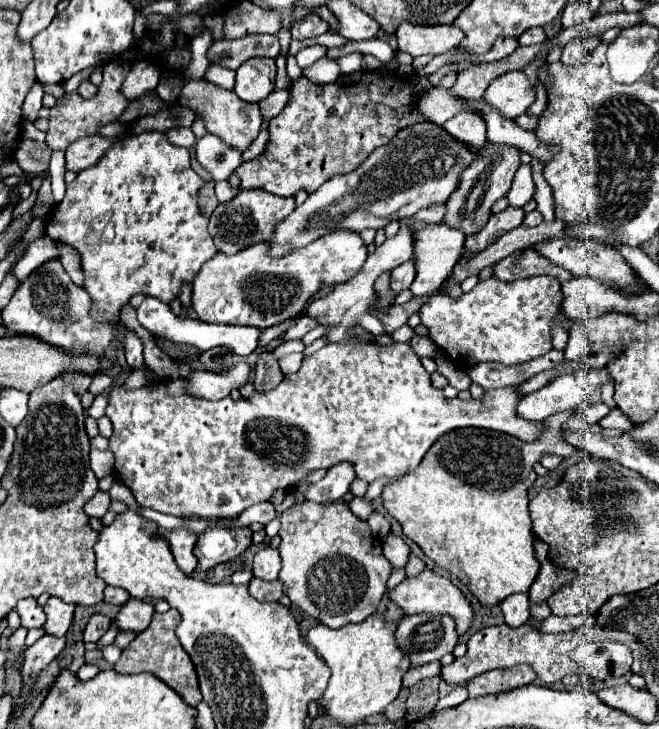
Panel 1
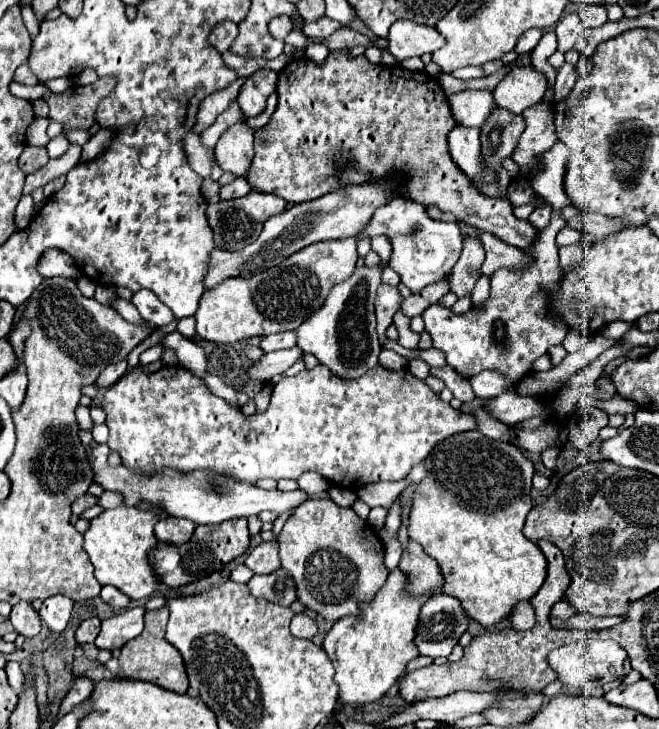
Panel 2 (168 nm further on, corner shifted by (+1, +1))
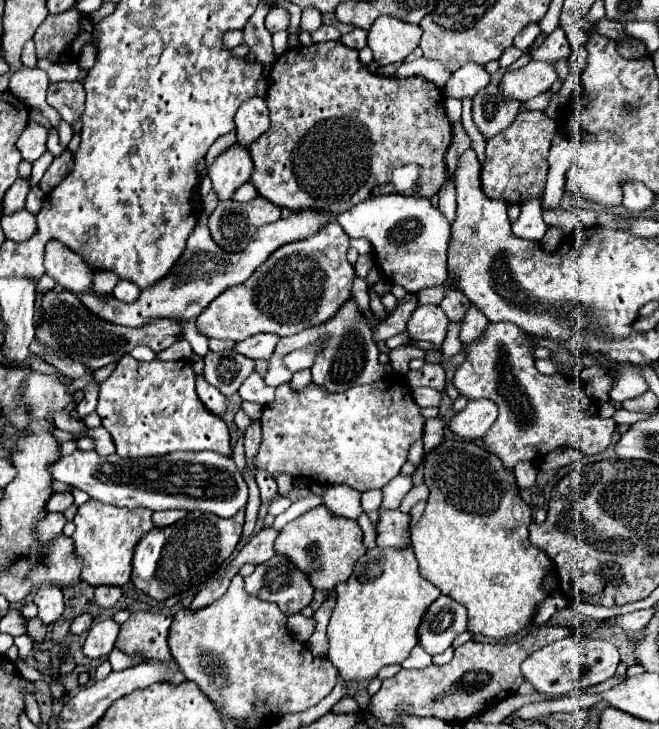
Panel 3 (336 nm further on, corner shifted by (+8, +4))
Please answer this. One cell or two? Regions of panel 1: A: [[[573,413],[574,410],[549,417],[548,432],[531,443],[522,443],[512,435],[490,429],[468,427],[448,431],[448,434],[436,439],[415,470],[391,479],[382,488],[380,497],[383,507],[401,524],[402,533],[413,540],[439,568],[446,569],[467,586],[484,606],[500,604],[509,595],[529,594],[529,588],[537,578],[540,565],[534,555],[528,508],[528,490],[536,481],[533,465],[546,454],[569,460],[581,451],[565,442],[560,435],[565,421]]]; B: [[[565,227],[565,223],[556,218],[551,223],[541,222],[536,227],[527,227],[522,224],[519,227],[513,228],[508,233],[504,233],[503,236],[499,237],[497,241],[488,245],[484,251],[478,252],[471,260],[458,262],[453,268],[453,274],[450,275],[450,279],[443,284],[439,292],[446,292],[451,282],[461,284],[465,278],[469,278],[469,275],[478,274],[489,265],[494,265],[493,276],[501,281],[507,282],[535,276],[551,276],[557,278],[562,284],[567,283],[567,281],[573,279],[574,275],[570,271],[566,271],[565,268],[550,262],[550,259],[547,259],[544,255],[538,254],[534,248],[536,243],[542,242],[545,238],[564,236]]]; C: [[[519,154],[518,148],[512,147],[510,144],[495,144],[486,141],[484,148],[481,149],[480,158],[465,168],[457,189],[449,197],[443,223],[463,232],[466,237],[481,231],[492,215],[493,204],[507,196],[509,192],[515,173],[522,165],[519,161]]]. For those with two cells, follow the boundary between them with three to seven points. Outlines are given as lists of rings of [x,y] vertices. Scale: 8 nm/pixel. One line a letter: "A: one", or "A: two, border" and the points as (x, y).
A: one
B: two, border (533, 248), (529, 246), (521, 250), (515, 250), (493, 264)
C: one

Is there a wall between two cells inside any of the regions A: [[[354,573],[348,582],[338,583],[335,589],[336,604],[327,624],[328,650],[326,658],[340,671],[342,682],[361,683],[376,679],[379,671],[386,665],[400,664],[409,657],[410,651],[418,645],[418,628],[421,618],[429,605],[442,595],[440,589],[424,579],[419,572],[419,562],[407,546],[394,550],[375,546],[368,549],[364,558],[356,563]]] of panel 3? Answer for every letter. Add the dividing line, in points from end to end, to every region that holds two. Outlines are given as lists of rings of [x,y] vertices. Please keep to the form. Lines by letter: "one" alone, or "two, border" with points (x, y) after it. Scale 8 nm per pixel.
A: one

